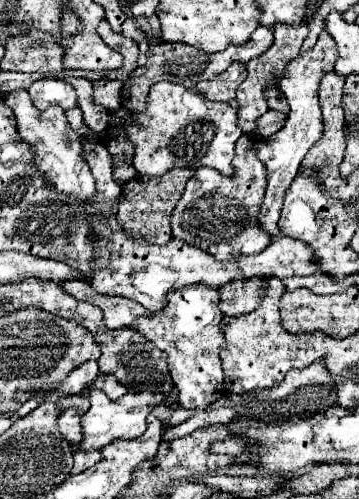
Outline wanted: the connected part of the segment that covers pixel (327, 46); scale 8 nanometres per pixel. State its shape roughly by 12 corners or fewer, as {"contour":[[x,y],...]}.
{"contour":[[322,32],[286,66],[282,130],[260,140],[268,184],[258,224],[280,234],[284,194],[322,136],[318,86],[338,58]]}

